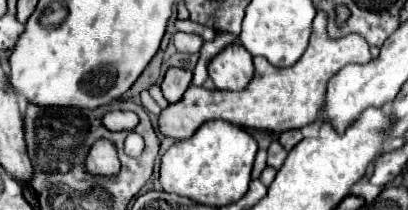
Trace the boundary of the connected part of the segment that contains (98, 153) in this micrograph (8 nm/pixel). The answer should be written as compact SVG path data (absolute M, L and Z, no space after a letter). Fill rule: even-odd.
M98 139L86 155L84 161L84 169L90 175L102 175L102 177L110 177L116 175L120 171L120 161L118 161L118 153L116 153L116 145L110 139Z

